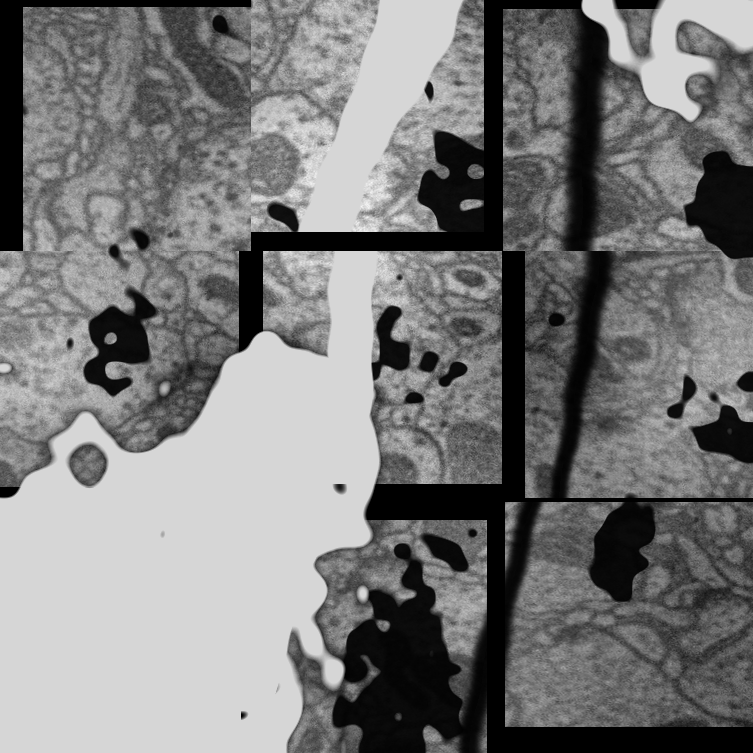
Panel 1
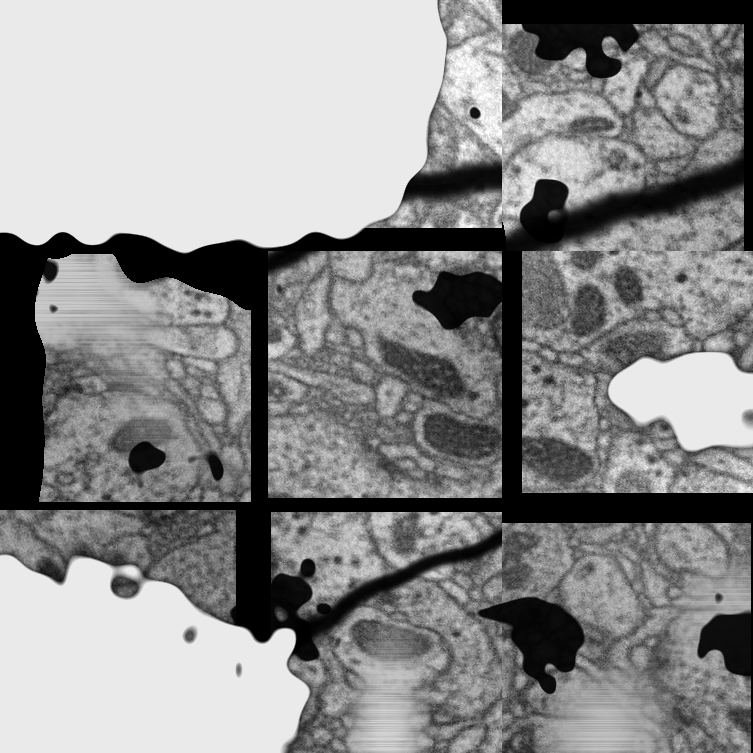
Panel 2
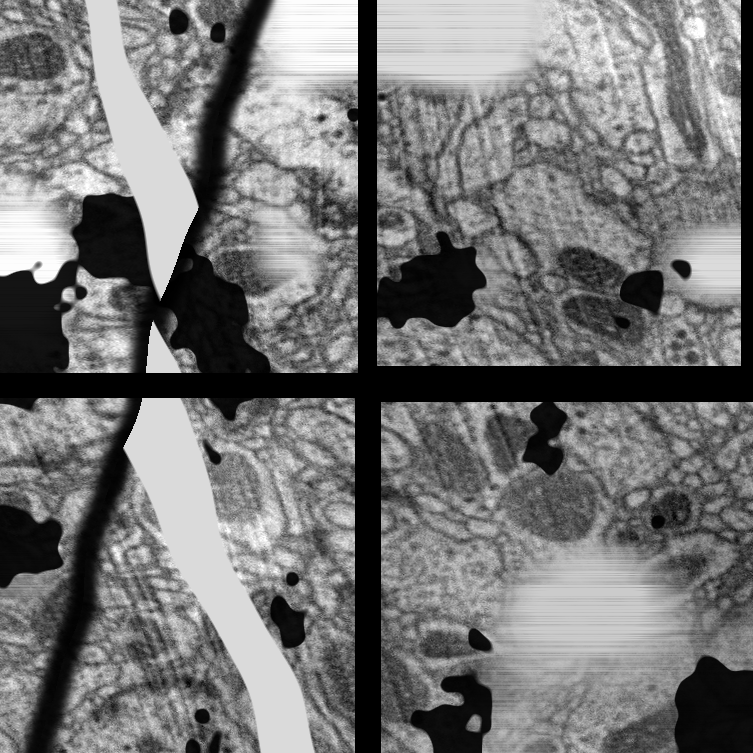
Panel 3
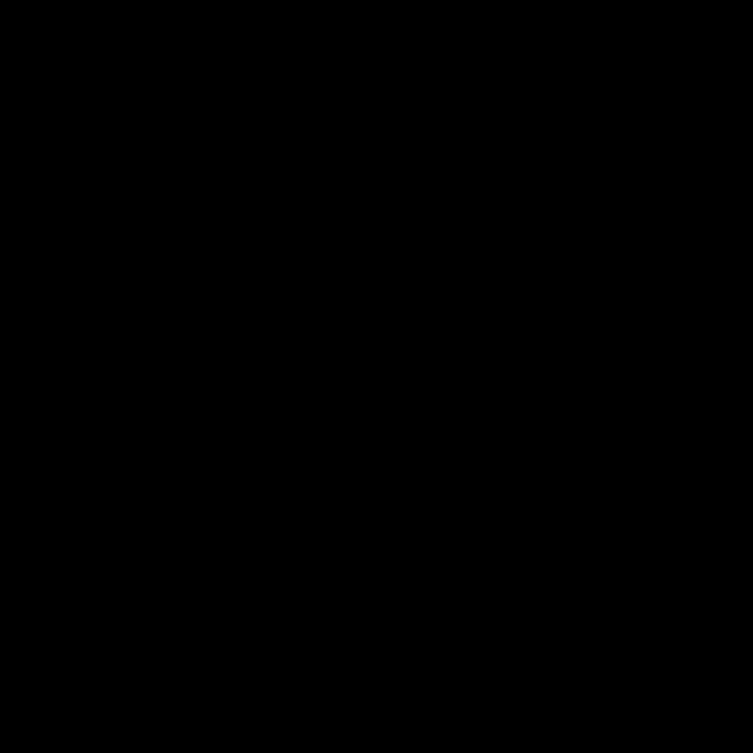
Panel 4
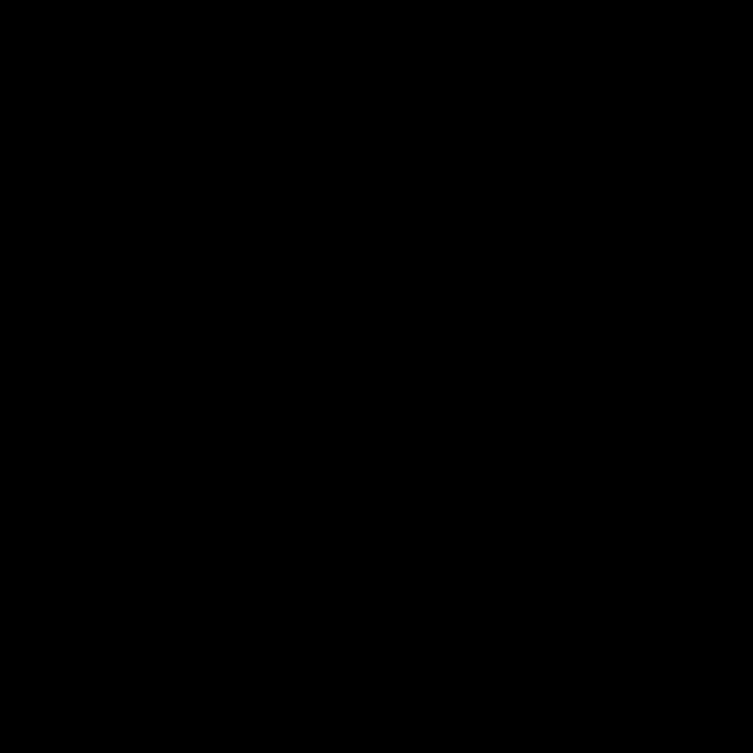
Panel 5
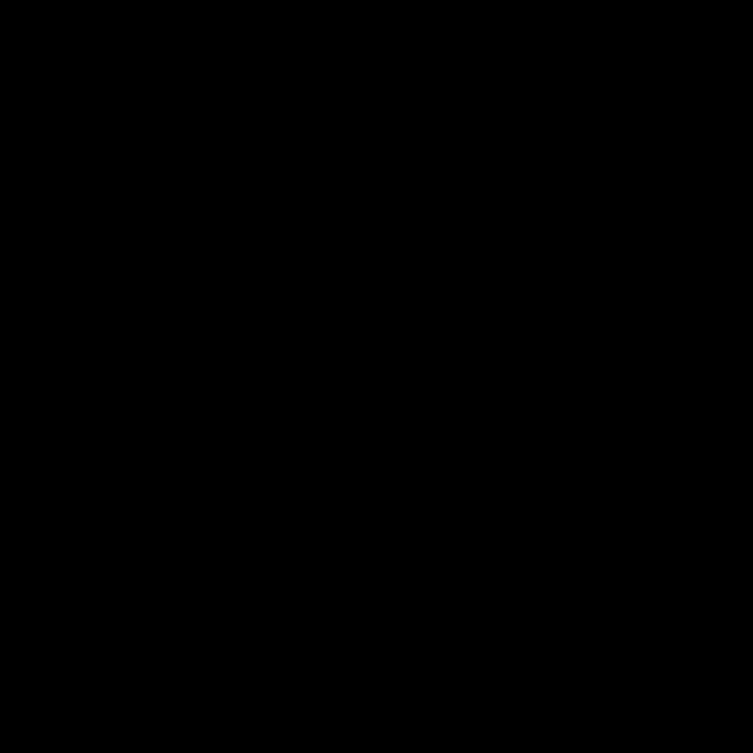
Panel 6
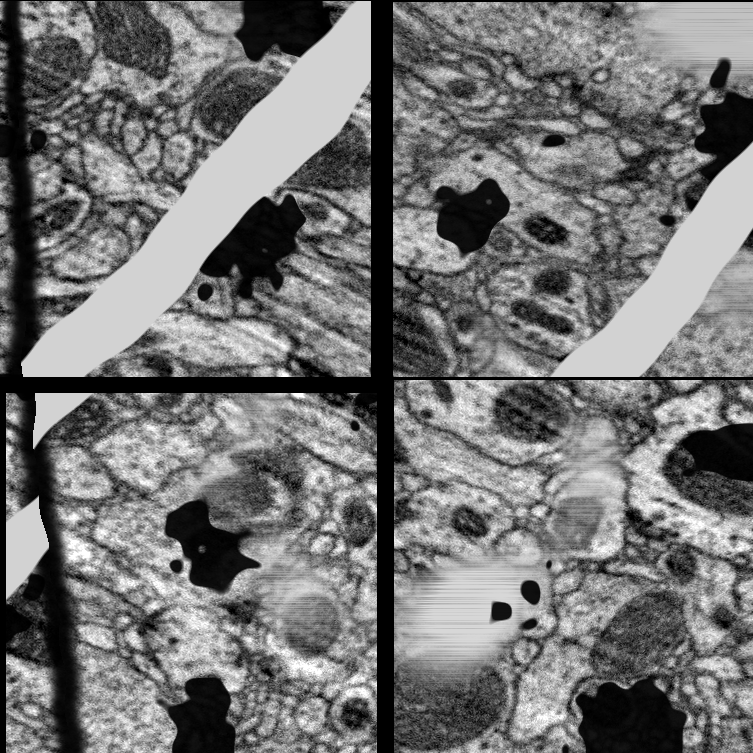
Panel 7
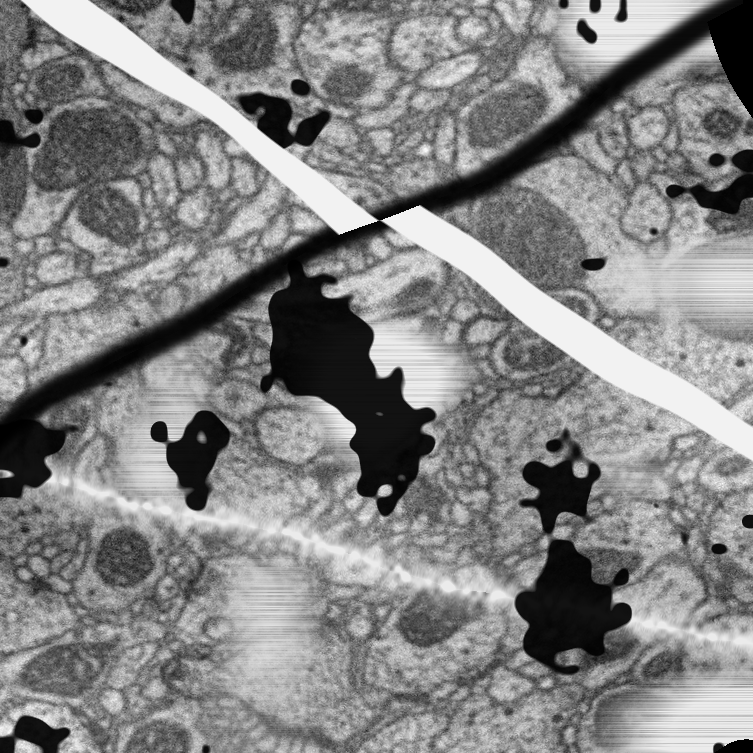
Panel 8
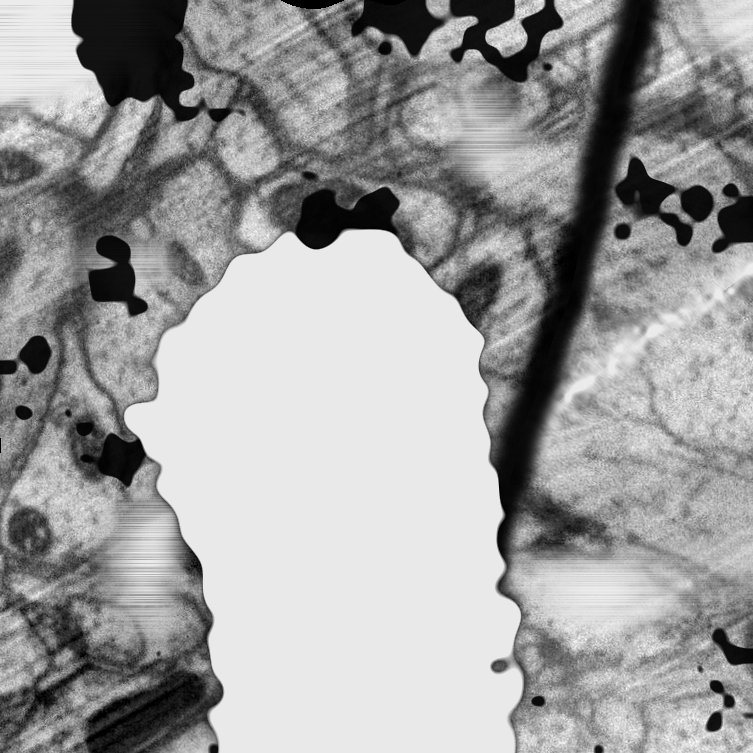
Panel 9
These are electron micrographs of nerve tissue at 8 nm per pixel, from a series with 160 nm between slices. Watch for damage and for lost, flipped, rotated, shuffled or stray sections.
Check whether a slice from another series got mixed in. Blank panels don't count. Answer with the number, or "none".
9

